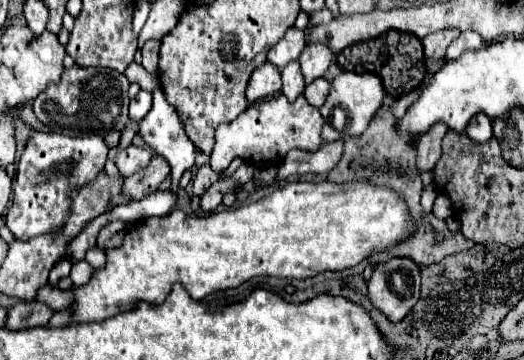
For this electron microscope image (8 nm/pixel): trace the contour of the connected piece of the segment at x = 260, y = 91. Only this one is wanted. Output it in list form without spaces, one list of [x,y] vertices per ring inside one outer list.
[[[268,61],[264,65],[260,65],[246,87],[246,101],[254,103],[258,99],[264,99],[268,95],[276,95],[282,89],[282,81],[280,81],[280,71],[274,65],[268,65]]]

